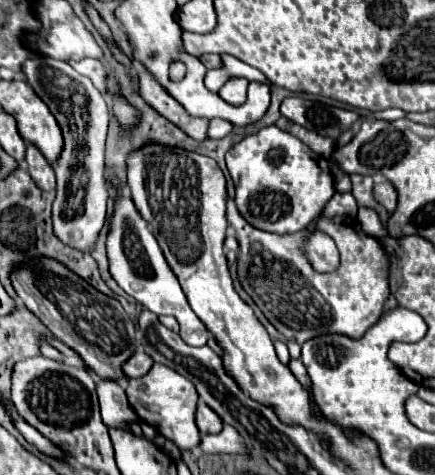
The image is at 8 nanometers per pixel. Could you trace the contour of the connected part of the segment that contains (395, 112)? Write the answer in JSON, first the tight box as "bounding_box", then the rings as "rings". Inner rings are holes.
{"bounding_box":[372,108,406,121],"rings":[[[396,108],[386,109],[383,111],[374,112],[372,114],[372,117],[374,119],[386,120],[386,121],[398,120],[398,119],[404,118],[405,116],[406,116],[406,112]]]}

